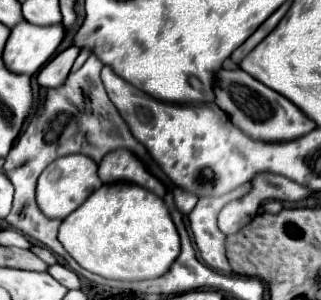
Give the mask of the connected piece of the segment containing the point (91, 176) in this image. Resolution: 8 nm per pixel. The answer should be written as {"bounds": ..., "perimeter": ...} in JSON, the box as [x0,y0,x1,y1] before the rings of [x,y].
{"bounds":[36,155,102,219],"perimeter":[[[66,155],[66,157],[60,157],[60,159],[52,161],[42,171],[42,175],[38,177],[36,203],[44,211],[46,217],[64,219],[74,209],[78,209],[86,201],[86,197],[92,191],[96,191],[100,185],[102,185],[102,181],[98,177],[98,165],[90,157],[86,157],[86,155]]]}

